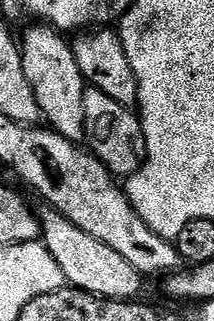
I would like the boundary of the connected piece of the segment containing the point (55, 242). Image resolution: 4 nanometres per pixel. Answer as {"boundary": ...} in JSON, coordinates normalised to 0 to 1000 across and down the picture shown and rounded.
{"boundary":[[[201,651],[187,667],[196,698],[192,751],[243,785],[243,810],[280,822],[280,847],[299,847],[308,879],[350,903],[388,903],[458,928],[537,935],[626,935],[664,903],[668,857],[579,810],[547,785],[523,785],[505,760],[467,760],[449,735],[411,735],[411,723],[374,723],[336,685],[318,685],[276,654]]]}

